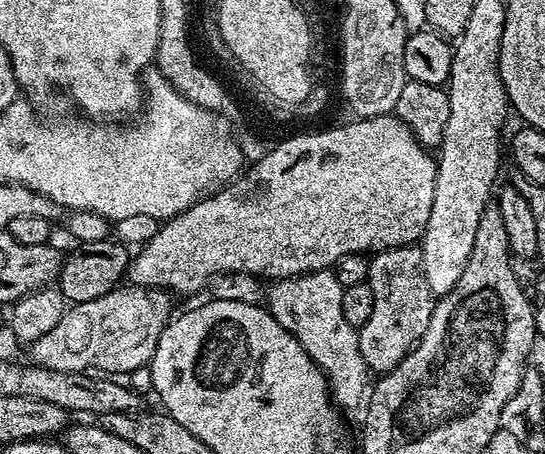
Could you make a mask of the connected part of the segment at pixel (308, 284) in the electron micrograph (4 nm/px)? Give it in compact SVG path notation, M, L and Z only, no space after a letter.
M317 269L315 273L305 273L299 277L283 277L265 290L264 305L270 313L293 337L300 347L321 367L330 386L333 404L339 410L354 409L363 404L372 381L372 374L366 368L364 355L360 355L358 330L344 319L342 306L343 287L337 275L330 269Z

